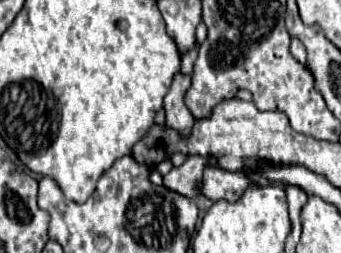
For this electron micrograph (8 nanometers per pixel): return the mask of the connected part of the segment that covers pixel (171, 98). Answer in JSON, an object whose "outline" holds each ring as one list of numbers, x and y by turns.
{"outline":[[177,74,163,100,163,110,165,110,165,118,167,118,165,124,167,124,167,128,175,128,175,132,179,132,179,136,189,136,191,124,195,124,191,112,187,110,187,106,183,102,183,94,187,92,189,86,191,86,191,76]]}

